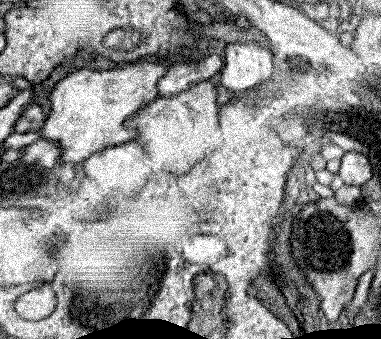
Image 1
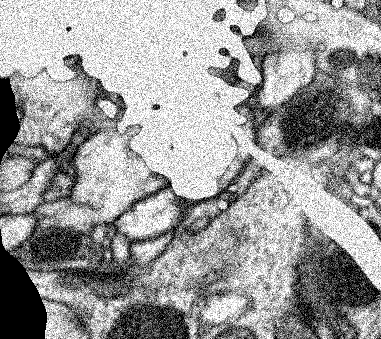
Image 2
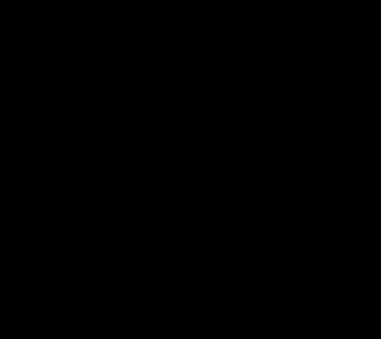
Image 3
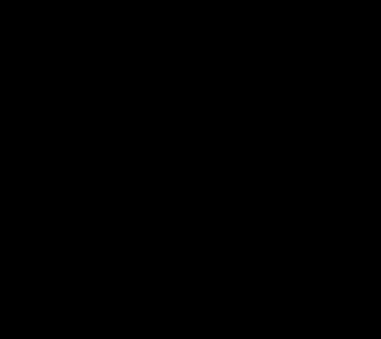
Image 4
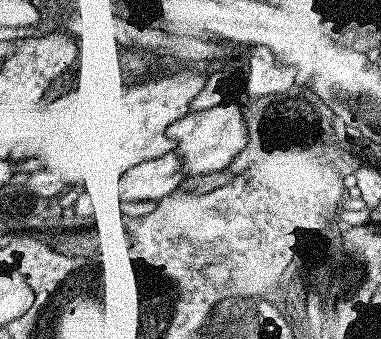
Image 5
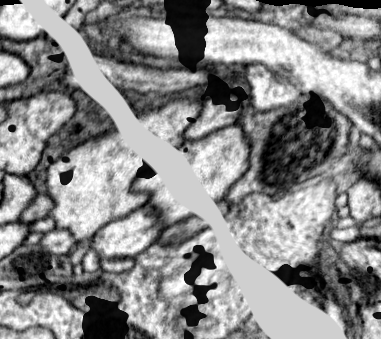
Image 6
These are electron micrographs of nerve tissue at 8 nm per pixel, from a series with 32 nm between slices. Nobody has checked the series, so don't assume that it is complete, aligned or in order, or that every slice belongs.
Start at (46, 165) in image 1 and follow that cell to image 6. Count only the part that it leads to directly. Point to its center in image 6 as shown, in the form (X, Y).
(61, 241)

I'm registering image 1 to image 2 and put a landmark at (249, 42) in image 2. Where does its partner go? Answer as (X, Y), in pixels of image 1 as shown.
(214, 27)

